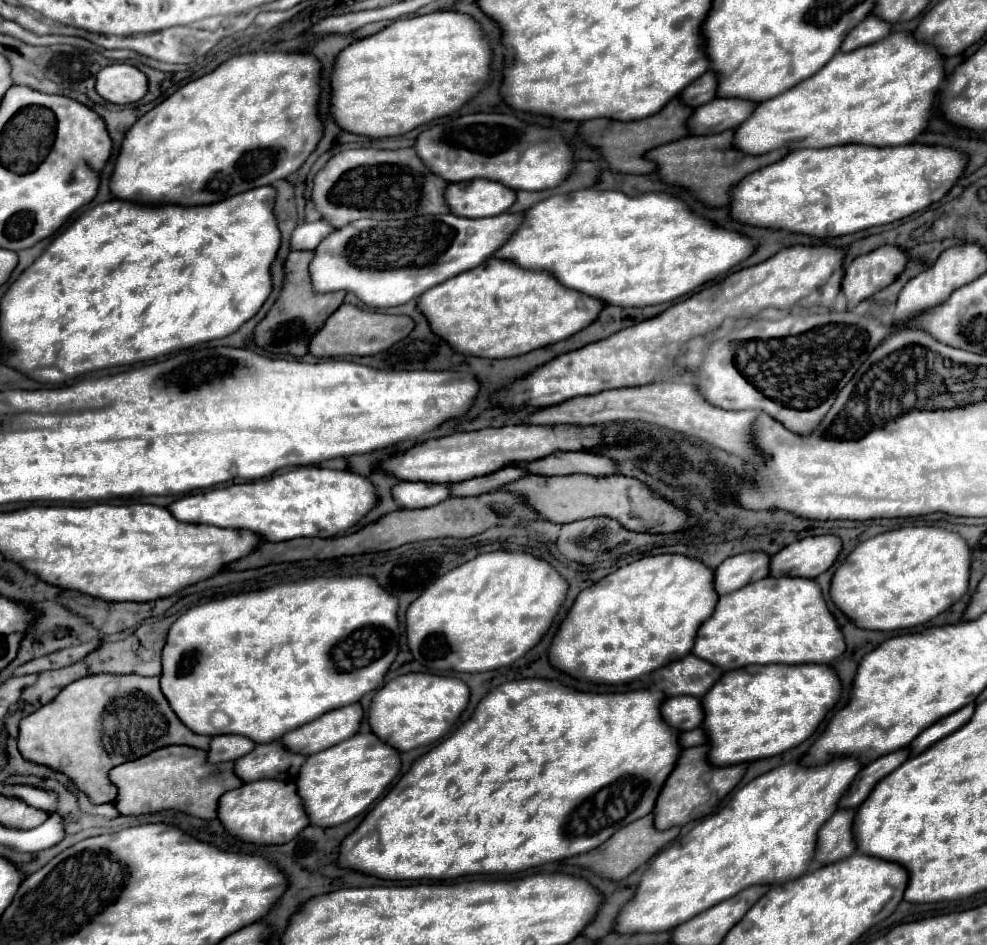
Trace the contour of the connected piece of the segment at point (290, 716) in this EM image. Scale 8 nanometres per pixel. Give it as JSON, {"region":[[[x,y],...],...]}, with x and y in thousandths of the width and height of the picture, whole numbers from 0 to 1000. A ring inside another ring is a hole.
{"region":[[[355,608],[355,611],[318,611],[308,615],[296,615],[296,617],[284,617],[272,623],[263,625],[251,625],[241,630],[231,630],[225,634],[211,636],[207,640],[199,640],[190,644],[186,651],[182,651],[172,668],[170,678],[164,689],[164,714],[162,714],[162,727],[168,740],[172,740],[172,746],[176,754],[182,759],[182,763],[197,771],[197,776],[205,778],[221,778],[221,776],[241,776],[247,780],[253,780],[257,786],[272,786],[284,782],[294,771],[300,771],[304,767],[310,767],[324,759],[326,754],[332,754],[334,750],[342,750],[355,744],[365,742],[367,735],[373,731],[379,731],[387,725],[389,714],[395,706],[395,702],[403,693],[403,676],[405,676],[405,663],[403,663],[403,632],[393,628],[379,611],[375,608]],[[225,752],[233,759],[233,765],[227,771],[219,771],[213,765],[215,754]]]}

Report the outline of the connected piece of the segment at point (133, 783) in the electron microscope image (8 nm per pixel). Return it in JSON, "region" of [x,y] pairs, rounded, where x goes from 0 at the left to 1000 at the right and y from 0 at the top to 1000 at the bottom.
{"region":[[[170,788],[148,801],[124,807],[111,816],[111,826],[120,833],[118,854],[124,862],[182,856],[205,867],[219,867],[225,839],[245,831],[245,824],[237,818],[237,805],[213,807],[209,795],[188,788]]]}

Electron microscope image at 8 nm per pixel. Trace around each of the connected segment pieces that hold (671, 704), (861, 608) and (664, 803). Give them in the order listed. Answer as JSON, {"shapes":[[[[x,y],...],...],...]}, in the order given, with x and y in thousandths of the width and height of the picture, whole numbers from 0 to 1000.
{"shapes":[[[[677,738],[671,744],[671,759],[677,767],[699,774],[713,765],[713,750],[707,738]]],[[[916,558],[871,575],[843,611],[843,636],[873,666],[908,668],[934,661],[973,636],[983,615],[983,581],[979,572],[954,558]]],[[[709,788],[709,790],[699,790],[699,793],[691,795],[691,799],[689,799],[681,820],[675,824],[673,835],[663,854],[665,877],[679,877],[683,873],[691,875],[699,869],[709,867],[711,862],[721,860],[727,854],[727,848],[732,848],[754,822],[758,807],[734,810],[734,812],[721,810],[717,805],[717,793],[719,793],[719,788]]]]}

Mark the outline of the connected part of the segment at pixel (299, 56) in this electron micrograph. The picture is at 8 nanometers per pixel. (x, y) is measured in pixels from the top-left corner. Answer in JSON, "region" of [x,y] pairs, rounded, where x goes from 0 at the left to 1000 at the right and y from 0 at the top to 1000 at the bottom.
{"region":[[[255,54],[237,58],[215,77],[182,92],[128,141],[111,192],[116,208],[138,215],[211,217],[300,183],[328,143],[322,124],[324,73],[322,60],[314,56]]]}

